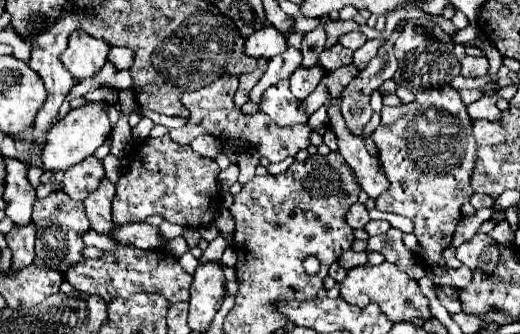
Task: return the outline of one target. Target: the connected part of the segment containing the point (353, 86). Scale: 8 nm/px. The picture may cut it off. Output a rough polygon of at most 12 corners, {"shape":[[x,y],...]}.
{"shape":[[397,26],[370,64],[342,92],[354,136],[372,116],[370,94],[392,78]]}

